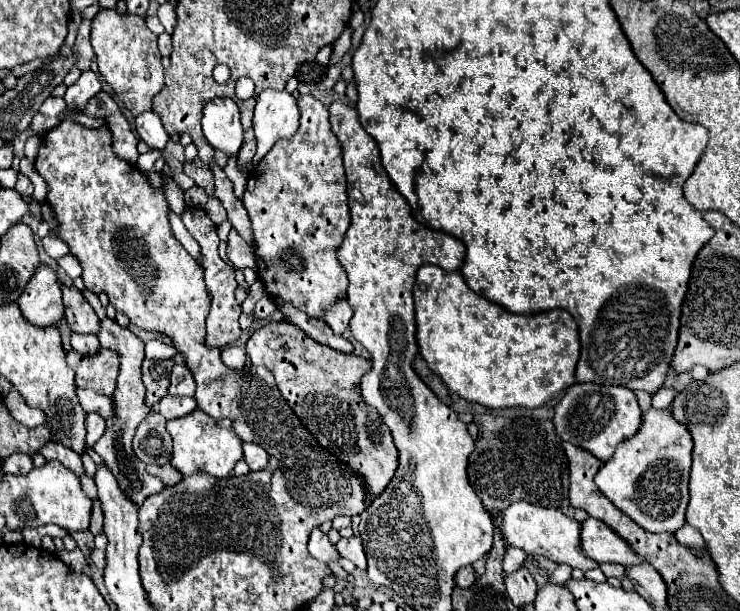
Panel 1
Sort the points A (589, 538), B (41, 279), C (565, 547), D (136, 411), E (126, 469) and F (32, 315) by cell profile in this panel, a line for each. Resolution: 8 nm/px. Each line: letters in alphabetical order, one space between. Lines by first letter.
A
B F
C
D E

